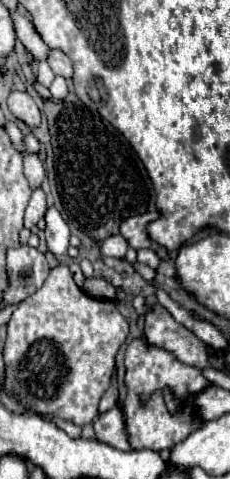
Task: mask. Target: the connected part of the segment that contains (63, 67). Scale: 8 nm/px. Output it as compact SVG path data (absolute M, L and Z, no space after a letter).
M53 49L51 55L49 55L49 59L47 59L47 63L49 63L51 69L55 71L55 75L61 75L61 77L65 77L65 79L73 77L73 65L71 65L69 57L65 57L65 53Z

